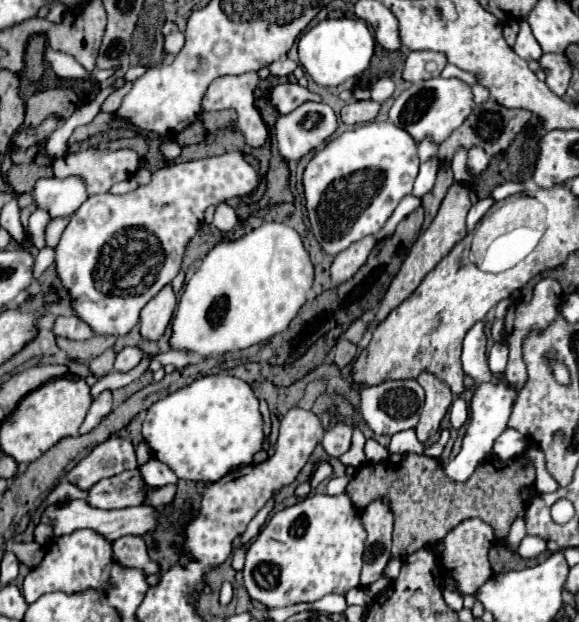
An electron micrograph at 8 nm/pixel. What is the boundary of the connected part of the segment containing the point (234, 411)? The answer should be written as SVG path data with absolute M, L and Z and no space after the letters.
M214 374L198 378L196 382L168 394L150 406L144 424L142 436L154 452L154 458L164 462L178 478L194 482L216 482L232 468L250 464L252 456L262 446L262 416L258 410L258 398L252 388L230 374Z

